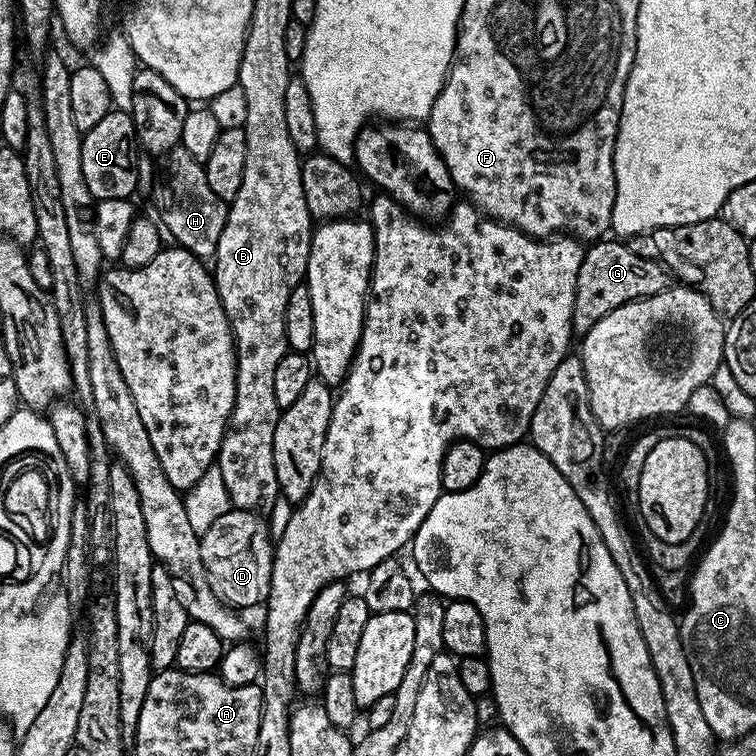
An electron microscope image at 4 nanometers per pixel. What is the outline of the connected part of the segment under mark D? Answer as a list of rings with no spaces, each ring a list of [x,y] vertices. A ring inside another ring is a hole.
[[[228,511],[200,537],[202,566],[214,594],[225,604],[237,609],[263,605],[268,599],[274,541],[267,523],[255,512]]]

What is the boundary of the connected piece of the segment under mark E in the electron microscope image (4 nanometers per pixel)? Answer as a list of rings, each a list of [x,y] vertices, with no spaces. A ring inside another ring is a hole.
[[[108,112],[106,118],[94,126],[94,130],[85,132],[82,142],[82,175],[86,178],[86,186],[90,186],[93,201],[129,199],[140,180],[140,156],[142,149],[136,139],[131,112]]]

